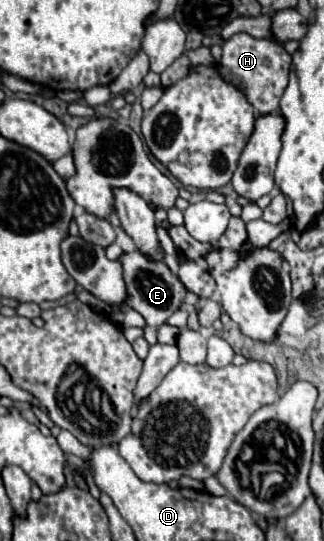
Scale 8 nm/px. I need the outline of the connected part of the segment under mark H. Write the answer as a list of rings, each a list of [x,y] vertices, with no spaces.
[[[238,33],[230,37],[222,45],[222,59],[218,63],[218,73],[224,81],[232,83],[252,103],[256,113],[274,113],[278,111],[280,97],[288,85],[288,73],[290,73],[290,55],[284,51],[282,45],[270,39],[254,39],[246,33]]]

